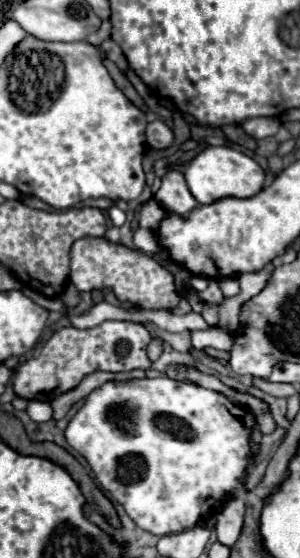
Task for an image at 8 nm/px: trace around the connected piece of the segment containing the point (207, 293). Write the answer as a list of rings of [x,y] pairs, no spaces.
[[[212,282],[208,286],[208,288],[202,292],[198,292],[192,289],[191,287],[190,287],[190,291],[197,295],[200,295],[200,298],[206,303],[219,305],[220,303],[222,303],[224,299],[222,291],[217,282]]]

